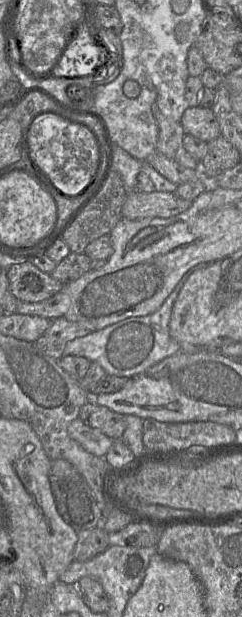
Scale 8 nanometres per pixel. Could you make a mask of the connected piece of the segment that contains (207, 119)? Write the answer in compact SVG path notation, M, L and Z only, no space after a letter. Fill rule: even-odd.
M187 108L181 118L181 124L185 134L191 134L207 143L221 135L220 124L212 108Z

